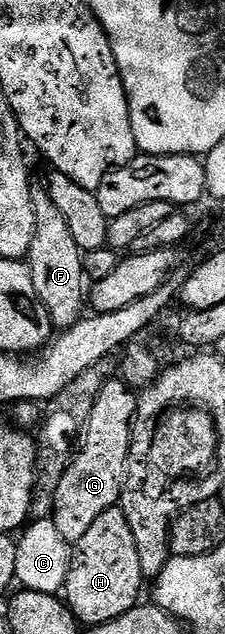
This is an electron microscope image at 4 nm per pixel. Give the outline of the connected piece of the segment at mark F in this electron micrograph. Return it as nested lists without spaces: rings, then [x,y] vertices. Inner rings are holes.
[[[34,189],[33,207],[35,236],[31,240],[31,248],[27,255],[31,280],[35,280],[35,292],[43,308],[47,308],[54,327],[58,331],[69,330],[87,310],[87,279],[83,251],[71,237],[71,228],[67,228],[67,220],[63,220],[59,208],[51,204],[48,189]]]

